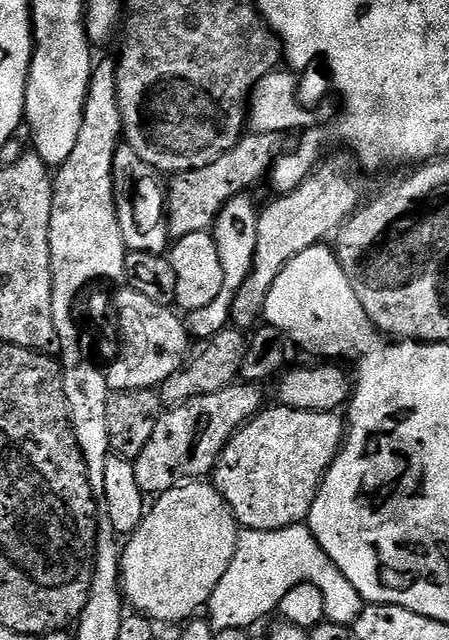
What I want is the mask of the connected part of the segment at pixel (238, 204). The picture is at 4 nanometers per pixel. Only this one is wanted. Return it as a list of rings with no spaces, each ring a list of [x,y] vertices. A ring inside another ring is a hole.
[[[242,194],[227,202],[227,206],[217,216],[213,227],[216,249],[219,251],[219,260],[222,263],[224,274],[223,287],[219,290],[218,297],[210,305],[200,310],[195,310],[186,315],[186,328],[194,339],[213,337],[225,327],[228,327],[232,317],[232,308],[235,294],[239,287],[246,281],[254,264],[255,247],[258,242],[258,215],[253,212],[253,204],[248,195]],[[229,228],[245,228],[245,236],[225,236]]]

